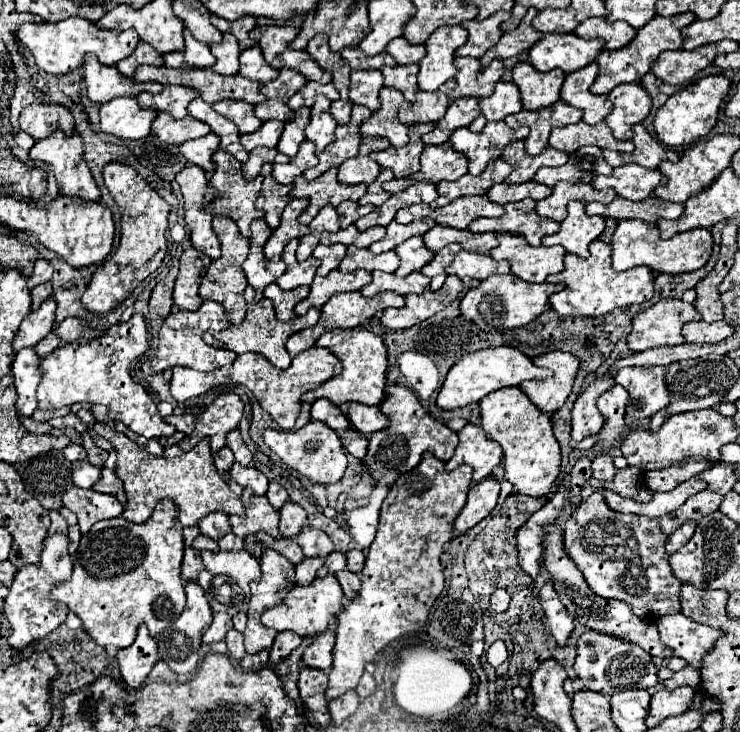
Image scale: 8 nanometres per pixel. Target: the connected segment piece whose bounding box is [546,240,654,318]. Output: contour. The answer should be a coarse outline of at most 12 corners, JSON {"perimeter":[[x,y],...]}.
{"perimeter":[[612,246],[566,254],[560,316],[602,316],[654,294],[648,266],[612,270]]}

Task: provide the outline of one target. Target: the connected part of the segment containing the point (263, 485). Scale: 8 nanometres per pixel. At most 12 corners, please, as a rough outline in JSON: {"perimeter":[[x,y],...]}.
{"perimeter":[[238,462],[230,476],[242,488],[252,488],[258,496],[266,494],[268,478]]}

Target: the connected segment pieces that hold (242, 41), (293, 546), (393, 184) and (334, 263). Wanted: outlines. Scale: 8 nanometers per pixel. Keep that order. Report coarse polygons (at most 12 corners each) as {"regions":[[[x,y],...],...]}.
{"regions":[[[212,16],[212,24],[220,32],[236,36],[242,50],[252,48],[250,32],[256,28],[256,18],[246,16],[234,22]],[[264,530],[258,540],[278,550],[292,564],[304,560],[302,548],[292,538],[272,538]],[[450,142],[426,146],[420,172],[384,182],[390,194],[416,182],[458,180],[468,162]],[[344,244],[314,248],[314,256],[322,262],[320,276],[338,268],[346,256]]]}

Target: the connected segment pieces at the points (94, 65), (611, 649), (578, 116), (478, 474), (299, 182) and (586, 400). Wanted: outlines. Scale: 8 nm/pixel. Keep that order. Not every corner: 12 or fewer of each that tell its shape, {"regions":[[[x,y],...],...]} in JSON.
{"regions":[[[86,56],[82,78],[88,98],[158,94],[156,82],[134,82],[96,56]],[[592,630],[578,640],[574,670],[610,696],[658,684],[650,654]],[[558,100],[542,110],[522,110],[504,122],[530,126],[526,152],[548,146],[554,128],[578,124],[582,110]],[[466,424],[446,470],[474,468],[474,482],[502,462],[502,446],[476,424]],[[328,170],[312,182],[294,178],[292,198],[310,198],[308,224],[326,204],[358,200],[366,186],[342,186]],[[612,376],[596,378],[572,410],[572,440],[596,434],[604,418],[596,398],[614,386]]]}

